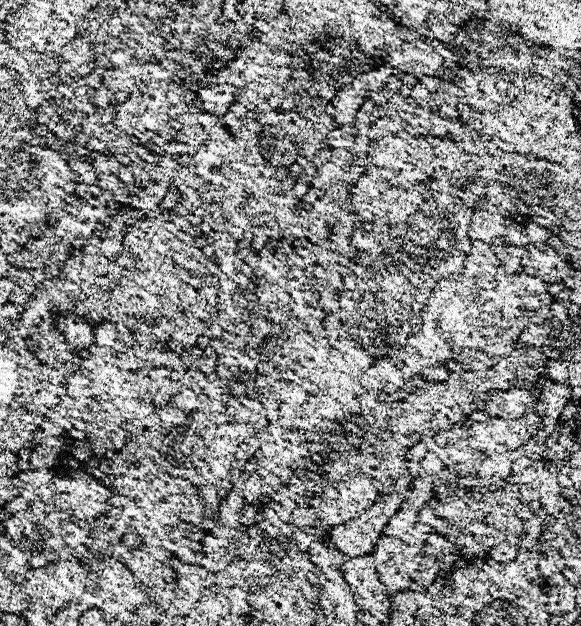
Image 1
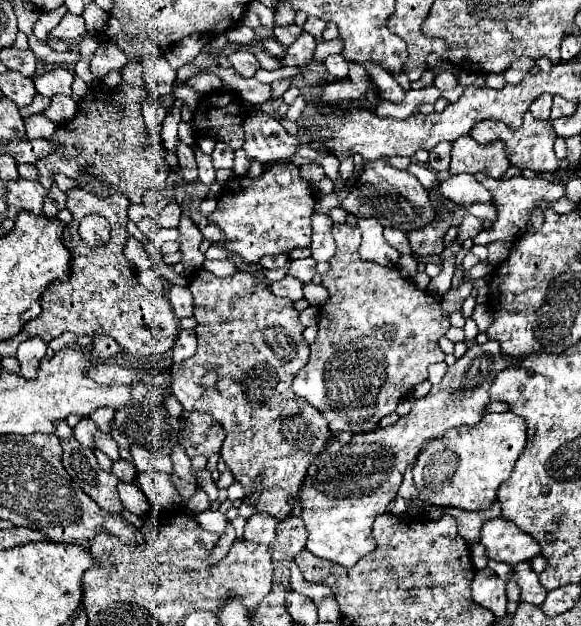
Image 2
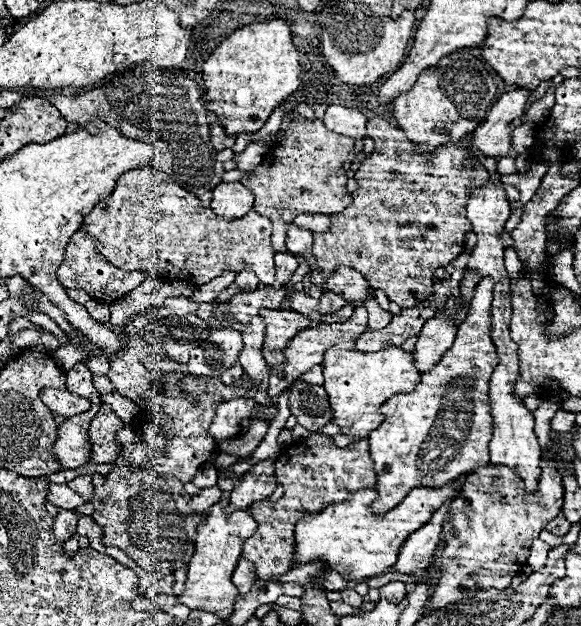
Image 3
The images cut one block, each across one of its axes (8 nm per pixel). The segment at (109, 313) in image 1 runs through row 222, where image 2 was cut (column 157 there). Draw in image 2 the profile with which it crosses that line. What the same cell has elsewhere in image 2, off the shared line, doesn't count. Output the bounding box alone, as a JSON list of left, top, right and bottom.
[34,86,168,204]

